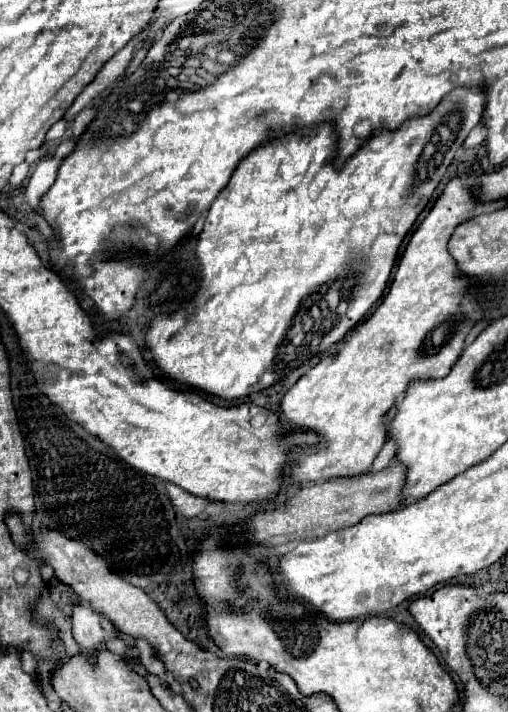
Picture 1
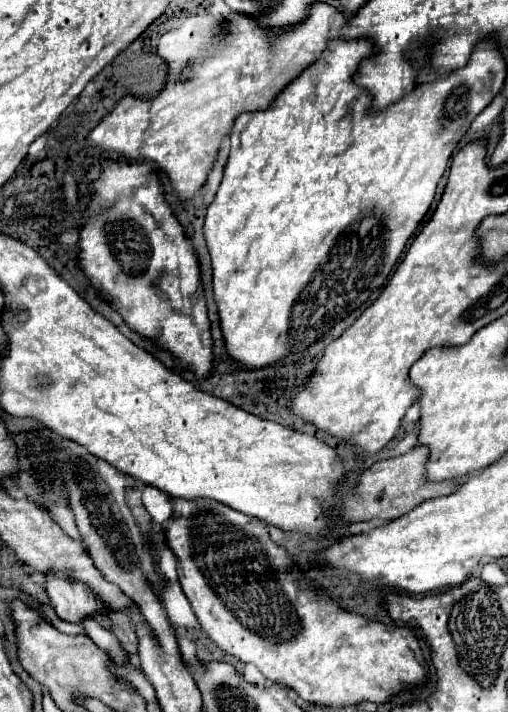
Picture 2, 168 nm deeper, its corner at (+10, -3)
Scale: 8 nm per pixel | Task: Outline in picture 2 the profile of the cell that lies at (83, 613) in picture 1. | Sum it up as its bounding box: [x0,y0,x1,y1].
[46,571,96,623]

